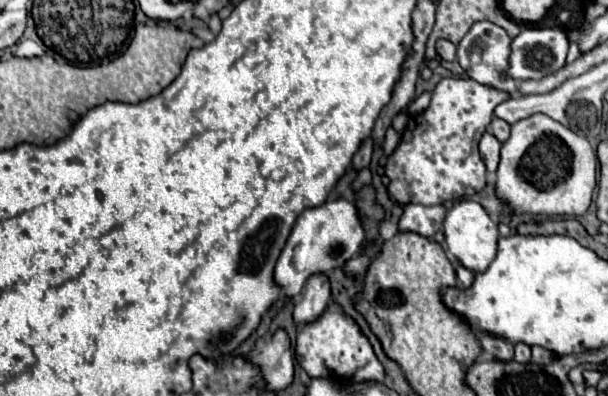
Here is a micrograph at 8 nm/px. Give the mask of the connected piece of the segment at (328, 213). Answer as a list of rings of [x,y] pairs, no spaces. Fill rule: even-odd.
[[[338,198],[338,200],[324,202],[322,206],[316,208],[306,208],[298,216],[294,230],[276,262],[274,268],[276,286],[282,288],[286,298],[296,298],[310,276],[326,274],[328,270],[342,268],[350,258],[354,258],[362,248],[364,238],[366,232],[354,202]]]

